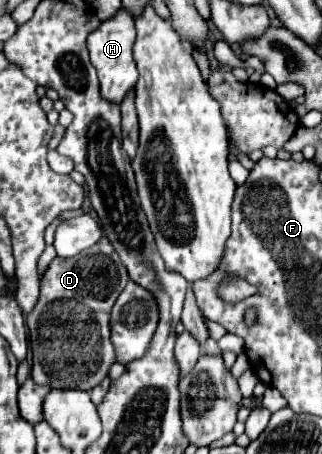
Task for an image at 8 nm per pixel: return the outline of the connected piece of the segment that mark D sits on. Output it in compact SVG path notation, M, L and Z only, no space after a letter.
M105 236L73 258L55 258L51 262L41 280L39 302L25 318L33 352L31 378L37 384L87 392L107 376L115 358L109 340L109 312L127 280L127 270Z

